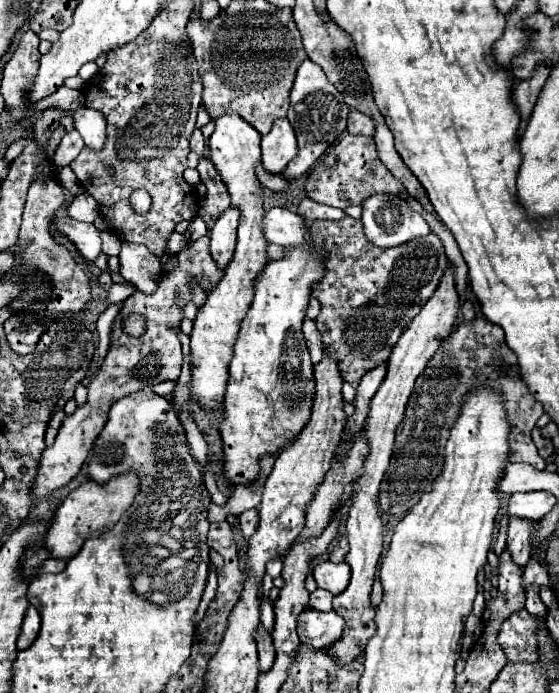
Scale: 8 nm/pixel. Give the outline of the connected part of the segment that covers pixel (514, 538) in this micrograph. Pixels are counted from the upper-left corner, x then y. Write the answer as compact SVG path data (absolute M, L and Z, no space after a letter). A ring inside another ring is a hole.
M510 517L508 519L508 549L512 553L512 559L524 567L530 559L530 531L532 531L532 519L520 519Z

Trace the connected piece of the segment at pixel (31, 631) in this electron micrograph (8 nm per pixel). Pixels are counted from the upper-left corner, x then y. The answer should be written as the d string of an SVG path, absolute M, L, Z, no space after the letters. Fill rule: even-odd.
M28 607L26 611L26 617L24 617L24 623L22 623L22 631L20 631L20 637L18 637L18 649L26 649L34 643L36 635L40 631L40 613L34 609L34 607Z

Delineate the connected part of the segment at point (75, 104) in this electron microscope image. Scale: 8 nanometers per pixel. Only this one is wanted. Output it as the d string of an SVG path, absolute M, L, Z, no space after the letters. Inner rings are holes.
M62 85L54 95L40 99L34 105L34 111L44 111L48 107L58 107L65 111L76 111L84 106L84 96L81 91Z

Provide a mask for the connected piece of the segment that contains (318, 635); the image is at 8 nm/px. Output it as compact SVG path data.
M302 611L298 617L298 635L300 641L312 647L326 647L340 639L344 629L344 619L330 611L330 613L318 613L318 611Z

